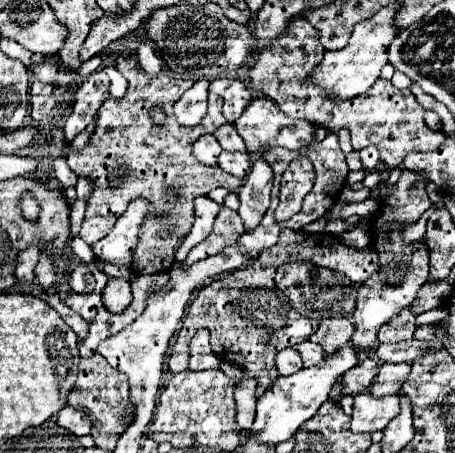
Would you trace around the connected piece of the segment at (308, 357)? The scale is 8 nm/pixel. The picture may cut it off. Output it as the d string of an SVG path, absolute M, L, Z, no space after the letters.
M300 342L294 346L294 350L300 352L302 356L302 362L304 362L304 368L310 368L310 366L316 366L320 360L324 360L324 350L320 346L316 346L314 342Z

